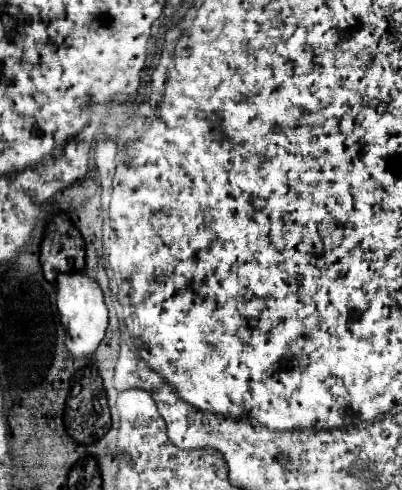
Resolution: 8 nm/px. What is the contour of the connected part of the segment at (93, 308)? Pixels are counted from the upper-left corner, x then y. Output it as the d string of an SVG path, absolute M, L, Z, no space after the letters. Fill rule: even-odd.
M60 274L56 280L56 294L58 294L58 312L60 320L64 322L66 328L66 350L72 358L84 358L92 356L106 332L108 326L108 310L102 300L100 286L88 278L86 274Z

